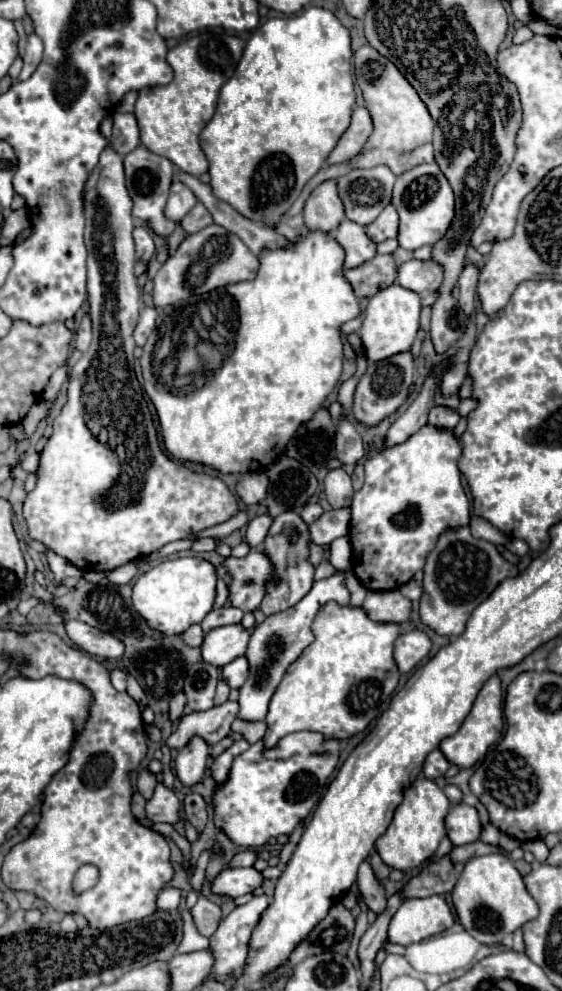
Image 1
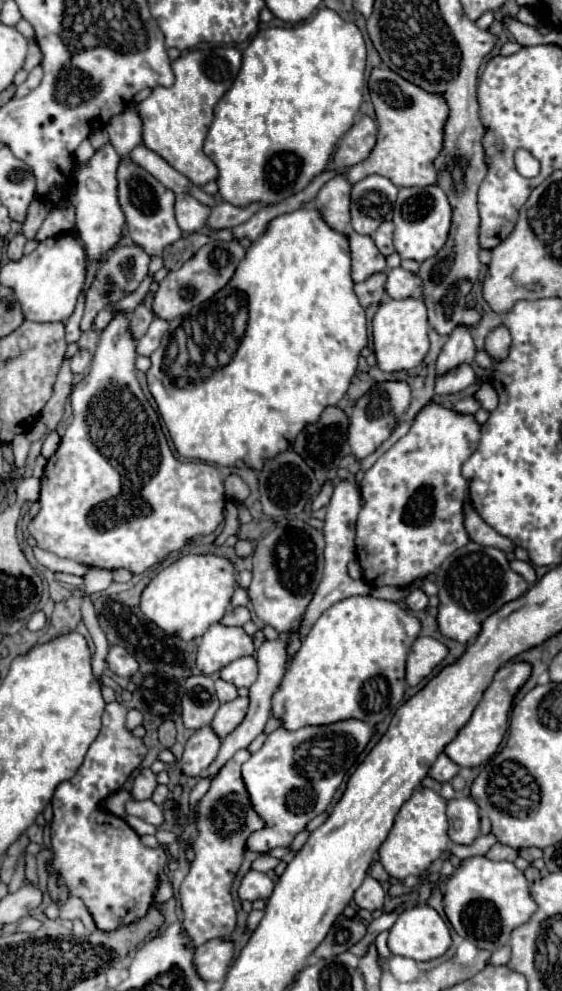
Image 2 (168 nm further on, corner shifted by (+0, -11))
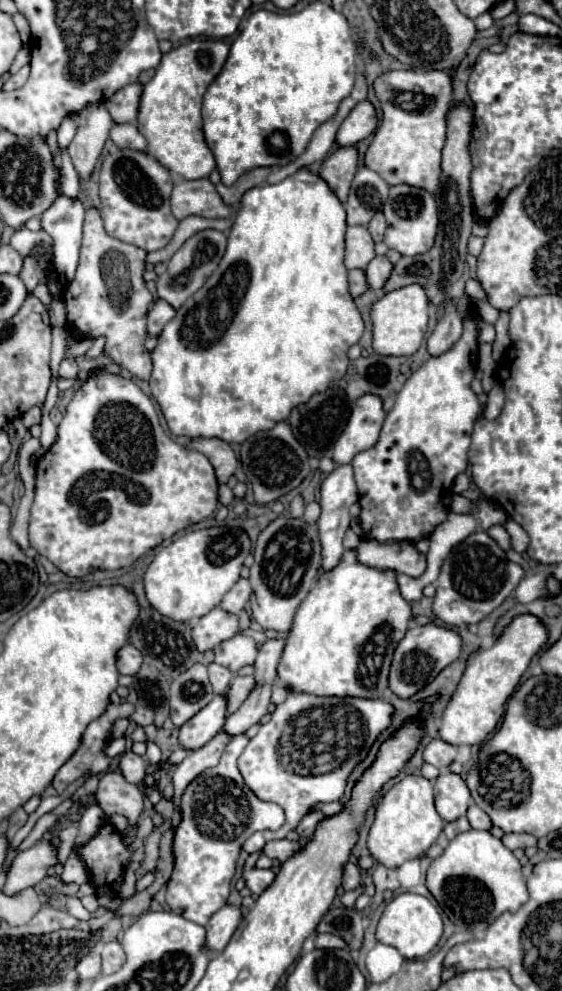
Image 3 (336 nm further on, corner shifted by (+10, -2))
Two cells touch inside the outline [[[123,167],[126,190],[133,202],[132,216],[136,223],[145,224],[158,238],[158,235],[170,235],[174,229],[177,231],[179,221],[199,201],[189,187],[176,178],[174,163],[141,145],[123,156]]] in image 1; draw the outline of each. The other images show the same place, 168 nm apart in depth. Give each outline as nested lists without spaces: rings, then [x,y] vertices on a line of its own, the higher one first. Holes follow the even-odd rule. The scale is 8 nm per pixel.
[[[141,145],[136,147],[135,151],[123,156],[123,167],[126,190],[133,202],[132,216],[136,223],[145,224],[158,238],[158,235],[170,235],[174,229],[177,231],[178,225],[164,215],[170,186],[177,177],[174,163],[164,156],[152,153],[146,149],[146,146]]]
[[[174,179],[169,191],[168,200],[164,207],[164,215],[177,225],[187,213],[198,204],[198,198],[179,179]]]

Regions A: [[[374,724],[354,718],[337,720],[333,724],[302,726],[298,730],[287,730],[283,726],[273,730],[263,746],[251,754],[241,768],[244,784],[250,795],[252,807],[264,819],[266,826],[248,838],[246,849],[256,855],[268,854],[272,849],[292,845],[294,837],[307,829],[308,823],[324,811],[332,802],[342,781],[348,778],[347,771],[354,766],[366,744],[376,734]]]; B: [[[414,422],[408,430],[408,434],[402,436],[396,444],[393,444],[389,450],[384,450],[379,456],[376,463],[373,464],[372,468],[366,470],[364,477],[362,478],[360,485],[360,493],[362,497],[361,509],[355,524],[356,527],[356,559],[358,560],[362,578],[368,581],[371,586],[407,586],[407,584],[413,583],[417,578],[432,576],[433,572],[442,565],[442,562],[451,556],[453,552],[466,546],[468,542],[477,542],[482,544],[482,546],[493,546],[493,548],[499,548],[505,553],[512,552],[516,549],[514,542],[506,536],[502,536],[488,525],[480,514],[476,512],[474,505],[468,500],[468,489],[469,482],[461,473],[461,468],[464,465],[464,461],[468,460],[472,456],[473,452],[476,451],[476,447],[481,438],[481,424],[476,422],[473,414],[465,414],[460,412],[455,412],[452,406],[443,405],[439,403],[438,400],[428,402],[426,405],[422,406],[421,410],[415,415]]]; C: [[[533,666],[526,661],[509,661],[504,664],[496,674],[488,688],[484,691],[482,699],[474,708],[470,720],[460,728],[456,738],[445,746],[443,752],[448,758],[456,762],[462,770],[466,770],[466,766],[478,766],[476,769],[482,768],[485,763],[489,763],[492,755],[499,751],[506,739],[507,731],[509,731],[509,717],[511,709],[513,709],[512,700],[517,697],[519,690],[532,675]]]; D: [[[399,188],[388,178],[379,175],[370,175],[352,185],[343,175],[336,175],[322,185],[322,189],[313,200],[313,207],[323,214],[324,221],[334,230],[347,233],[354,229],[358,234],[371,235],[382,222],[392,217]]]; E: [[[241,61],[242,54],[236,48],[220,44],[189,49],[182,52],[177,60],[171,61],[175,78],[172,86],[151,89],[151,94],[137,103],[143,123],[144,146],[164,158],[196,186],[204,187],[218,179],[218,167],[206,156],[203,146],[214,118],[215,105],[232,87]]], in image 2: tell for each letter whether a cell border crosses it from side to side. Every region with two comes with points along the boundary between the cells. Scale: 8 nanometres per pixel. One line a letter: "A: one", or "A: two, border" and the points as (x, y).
A: one
B: two, border (468, 500), (463, 508), (463, 525), (471, 541)
C: one
D: two, border (352, 185), (349, 208), (350, 227)
E: one

